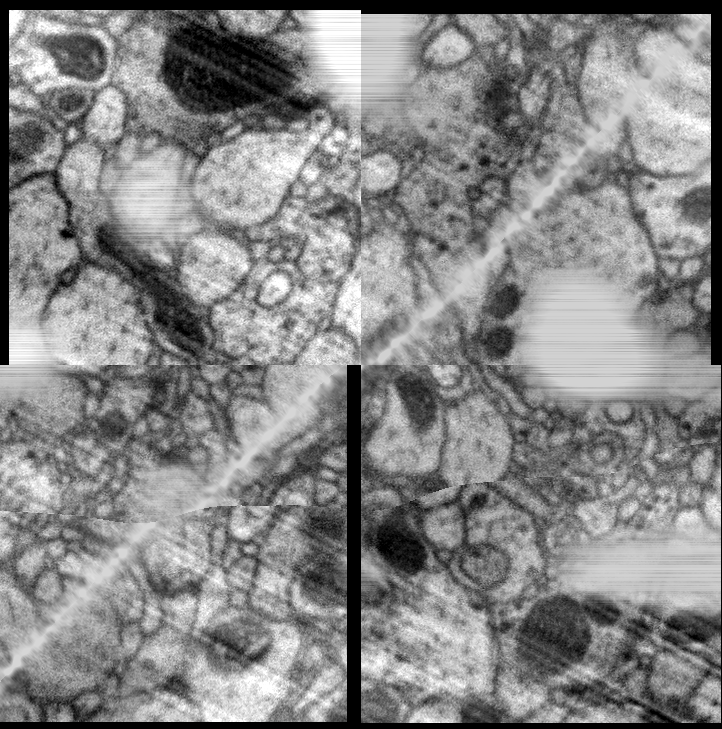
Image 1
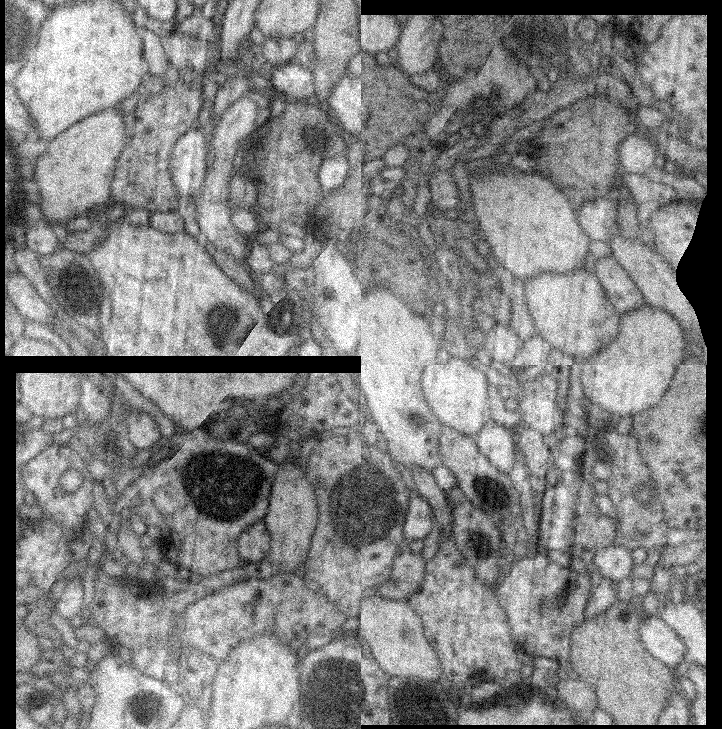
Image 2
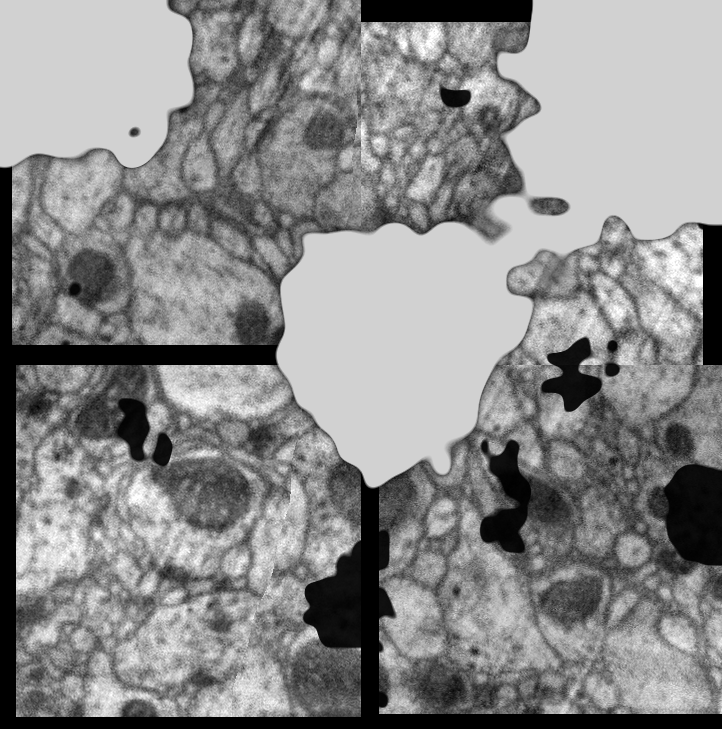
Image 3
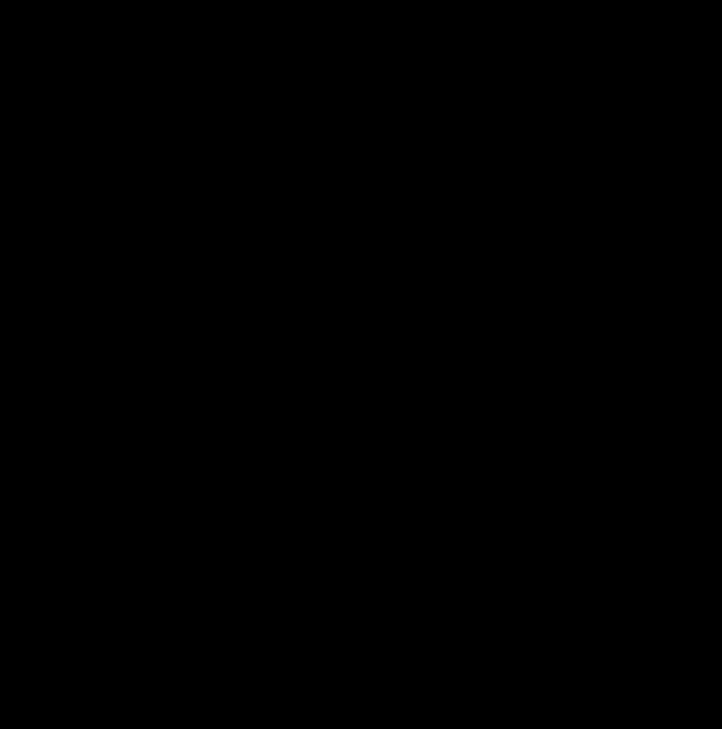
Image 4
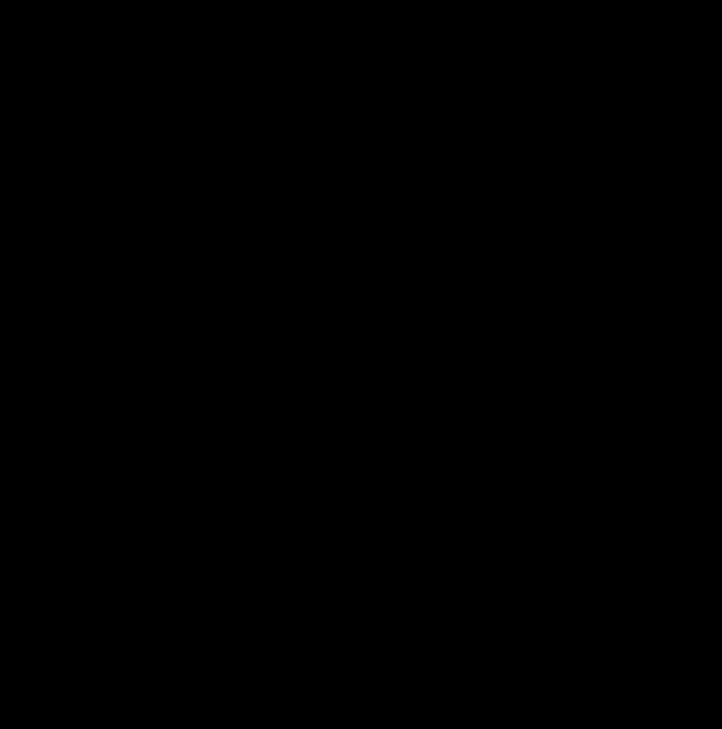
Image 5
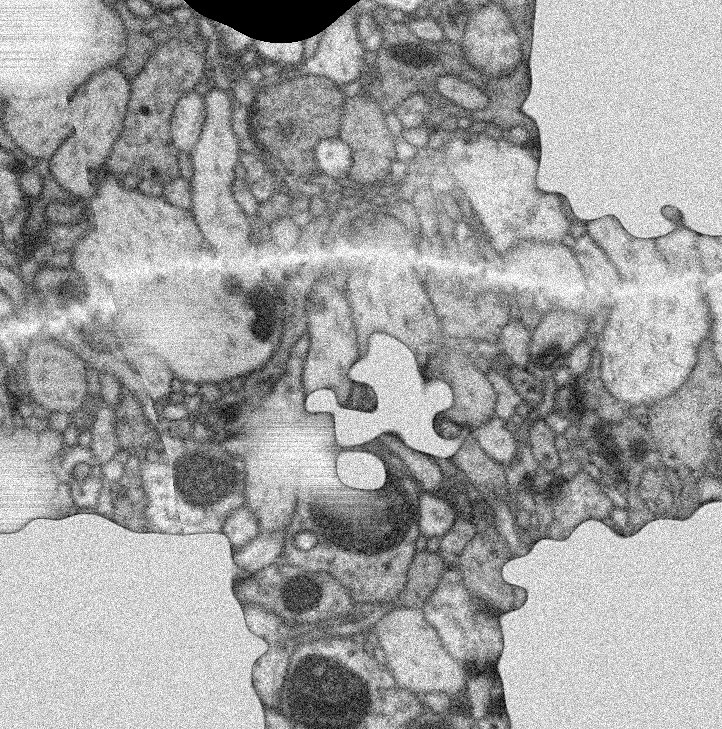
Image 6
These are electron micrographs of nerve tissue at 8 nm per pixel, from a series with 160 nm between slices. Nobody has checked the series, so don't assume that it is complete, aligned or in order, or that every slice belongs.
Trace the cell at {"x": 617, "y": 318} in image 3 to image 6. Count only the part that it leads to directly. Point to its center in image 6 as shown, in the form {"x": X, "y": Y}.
{"x": 601, "y": 276}

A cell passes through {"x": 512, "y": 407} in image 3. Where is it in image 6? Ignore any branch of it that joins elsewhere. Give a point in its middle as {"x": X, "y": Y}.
{"x": 463, "y": 396}

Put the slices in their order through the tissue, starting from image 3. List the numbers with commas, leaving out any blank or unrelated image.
3, 2, 6, 1

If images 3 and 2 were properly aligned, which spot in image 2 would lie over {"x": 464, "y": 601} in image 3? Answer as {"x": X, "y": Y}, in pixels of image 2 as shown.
{"x": 440, "y": 609}

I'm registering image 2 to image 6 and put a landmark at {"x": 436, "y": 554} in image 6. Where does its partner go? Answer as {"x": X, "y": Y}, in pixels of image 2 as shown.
{"x": 424, "y": 549}

